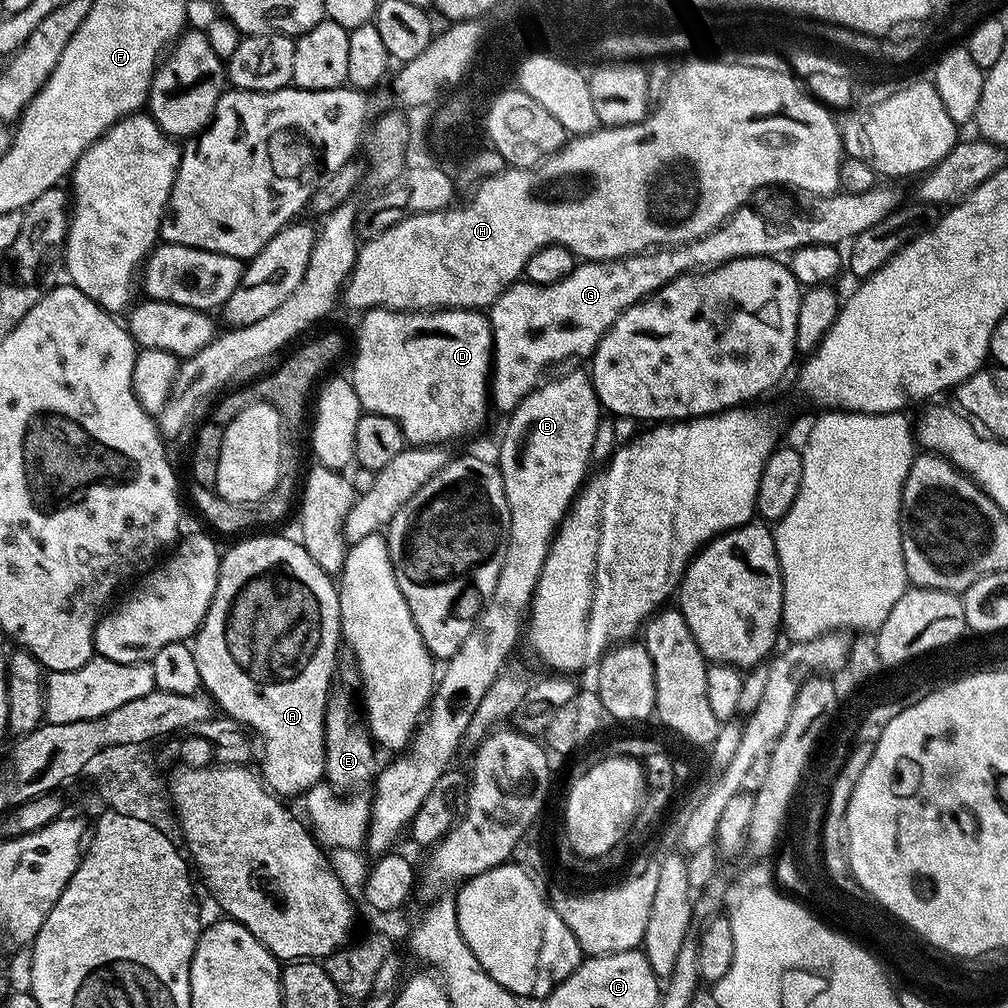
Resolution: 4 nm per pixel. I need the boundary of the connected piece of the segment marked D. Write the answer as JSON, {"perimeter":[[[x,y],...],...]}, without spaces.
{"perimeter":[[[369,308],[363,313],[360,333],[356,336],[356,361],[352,364],[350,379],[358,394],[358,402],[364,412],[382,414],[394,418],[402,430],[405,441],[412,446],[440,446],[444,440],[456,440],[468,436],[484,424],[490,413],[490,373],[492,370],[492,326],[483,311],[474,308],[441,308],[426,312],[395,312],[392,308]]]}

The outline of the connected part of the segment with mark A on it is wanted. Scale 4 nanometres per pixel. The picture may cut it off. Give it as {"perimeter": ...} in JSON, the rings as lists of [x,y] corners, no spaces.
{"perimeter":[[[252,536],[249,540],[240,540],[229,552],[225,551],[220,557],[218,570],[218,586],[214,590],[214,598],[206,610],[206,618],[200,624],[191,645],[194,662],[198,662],[198,674],[203,691],[211,696],[215,707],[223,715],[229,716],[244,725],[249,732],[258,737],[258,744],[264,747],[264,753],[259,753],[259,775],[265,784],[281,798],[307,793],[309,788],[324,780],[324,715],[328,705],[328,693],[334,687],[334,673],[336,668],[336,655],[342,652],[342,637],[340,634],[340,593],[333,577],[323,572],[310,558],[299,539],[287,540],[284,536]]]}

